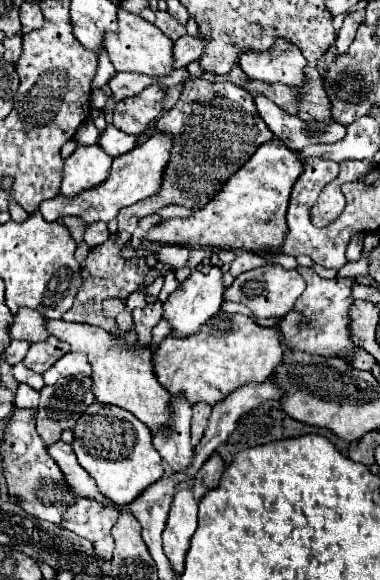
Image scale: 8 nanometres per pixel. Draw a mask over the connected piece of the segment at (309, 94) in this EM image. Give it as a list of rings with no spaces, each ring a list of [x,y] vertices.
[[[308,65],[304,69],[304,75],[308,75],[308,83],[304,83],[304,87],[300,87],[302,103],[300,103],[298,117],[304,121],[310,121],[310,119],[332,121],[330,119],[330,101],[324,91],[322,75],[318,73],[318,69],[314,65]]]

